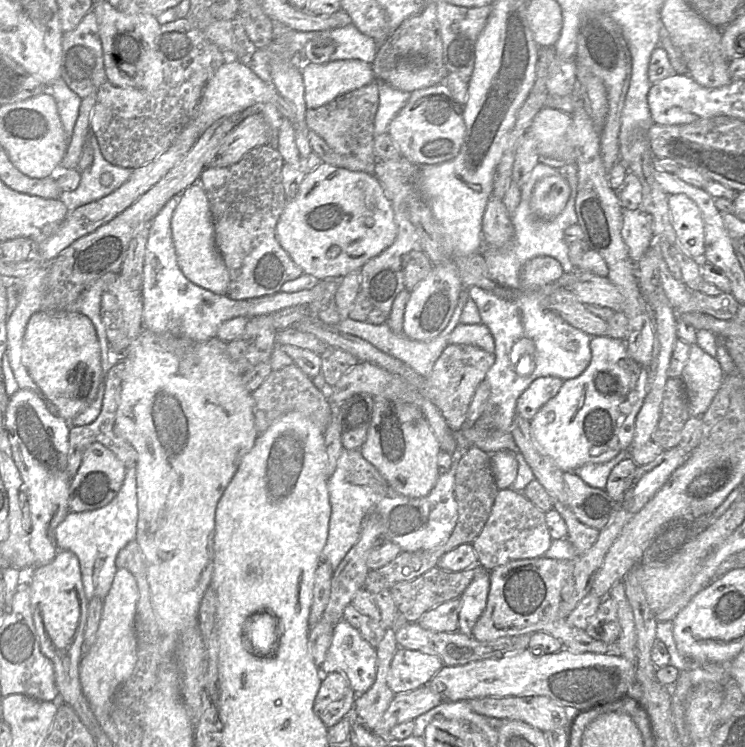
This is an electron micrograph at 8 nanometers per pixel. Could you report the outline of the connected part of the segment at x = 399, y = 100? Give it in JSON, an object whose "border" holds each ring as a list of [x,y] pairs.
{"border":[[[376,78],[379,88],[379,105],[374,120],[374,135],[388,131],[388,127],[397,113],[406,105],[411,93],[396,89]]]}

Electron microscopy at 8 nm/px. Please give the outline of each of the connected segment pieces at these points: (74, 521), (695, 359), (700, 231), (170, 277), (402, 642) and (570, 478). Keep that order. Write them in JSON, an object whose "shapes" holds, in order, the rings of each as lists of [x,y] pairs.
{"shapes":[[[[136,467],[126,468],[125,477],[120,490],[114,499],[106,506],[85,512],[69,512],[64,520],[55,529],[55,539],[60,550],[73,552],[78,560],[81,570],[81,579],[85,596],[88,600],[98,597],[103,600],[109,592],[113,578],[117,571],[115,559],[119,551],[129,542],[136,539],[137,531],[137,478]]],[[[695,343],[689,346],[689,357],[681,373],[691,417],[701,416],[716,395],[724,373],[718,360]]],[[[670,194],[668,207],[677,247],[683,254],[695,260],[699,266],[702,265],[704,263],[704,223],[698,206],[685,194]]],[[[181,194],[169,199],[163,209],[151,221],[145,248],[142,303],[143,327],[158,335],[185,338],[192,343],[201,343],[216,337],[219,327],[227,320],[246,316],[258,298],[234,300],[227,295],[215,294],[190,281],[181,271],[172,237],[171,221],[181,201]]],[[[404,622],[395,628],[398,648],[419,650],[421,652],[438,656],[444,666],[460,666],[470,662],[500,658],[505,655],[517,653],[528,648],[531,634],[505,636],[492,641],[478,641],[459,631],[434,632],[421,627],[417,622]]],[[[563,472],[568,502],[575,516],[584,524],[603,529],[617,509],[618,503],[605,490],[585,483],[575,472]]]]}

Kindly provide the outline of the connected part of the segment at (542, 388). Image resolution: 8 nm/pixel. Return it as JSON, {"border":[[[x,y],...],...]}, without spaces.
{"border":[[[554,376],[535,379],[519,396],[516,403],[516,414],[531,421],[539,409],[560,390],[563,380]]]}

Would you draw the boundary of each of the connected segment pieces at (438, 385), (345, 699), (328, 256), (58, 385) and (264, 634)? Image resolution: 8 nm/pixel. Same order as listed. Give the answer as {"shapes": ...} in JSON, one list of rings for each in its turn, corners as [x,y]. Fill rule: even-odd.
{"shapes":[[[[449,344],[423,382],[423,392],[438,407],[453,432],[459,431],[464,426],[473,395],[494,362],[494,353],[477,346]]],[[[338,672],[323,674],[313,711],[329,728],[352,713],[355,699],[356,693],[344,675]]],[[[322,163],[316,170],[307,173],[297,196],[287,201],[277,223],[276,236],[280,245],[302,268],[304,274],[324,280],[343,278],[350,272],[361,269],[370,259],[378,256],[394,242],[397,225],[392,204],[374,174]]],[[[40,311],[31,316],[22,343],[22,361],[30,377],[67,423],[96,398],[104,379],[101,349],[91,320],[76,311]]],[[[261,611],[254,615],[247,624],[247,638],[256,657],[265,657],[276,650],[277,628],[275,617]]]]}

